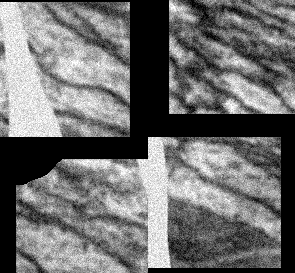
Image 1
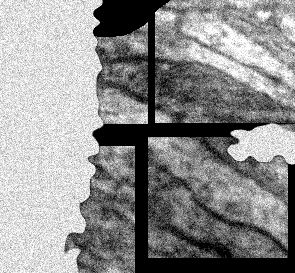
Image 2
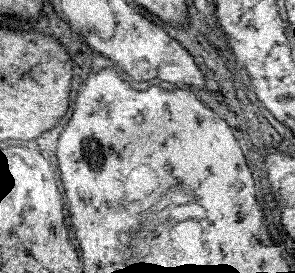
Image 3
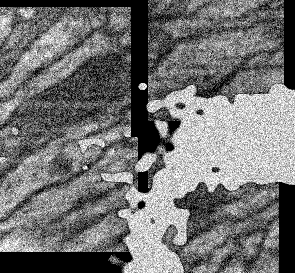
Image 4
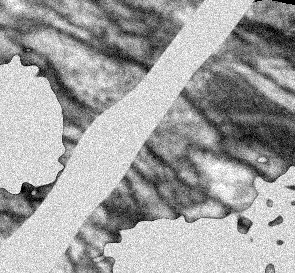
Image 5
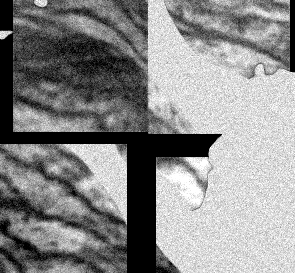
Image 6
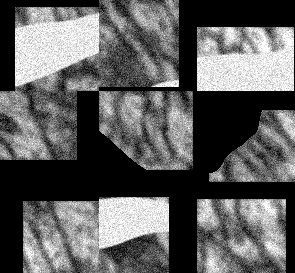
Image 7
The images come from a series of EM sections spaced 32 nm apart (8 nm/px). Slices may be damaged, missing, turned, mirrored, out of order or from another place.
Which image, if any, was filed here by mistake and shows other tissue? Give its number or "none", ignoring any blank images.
3

